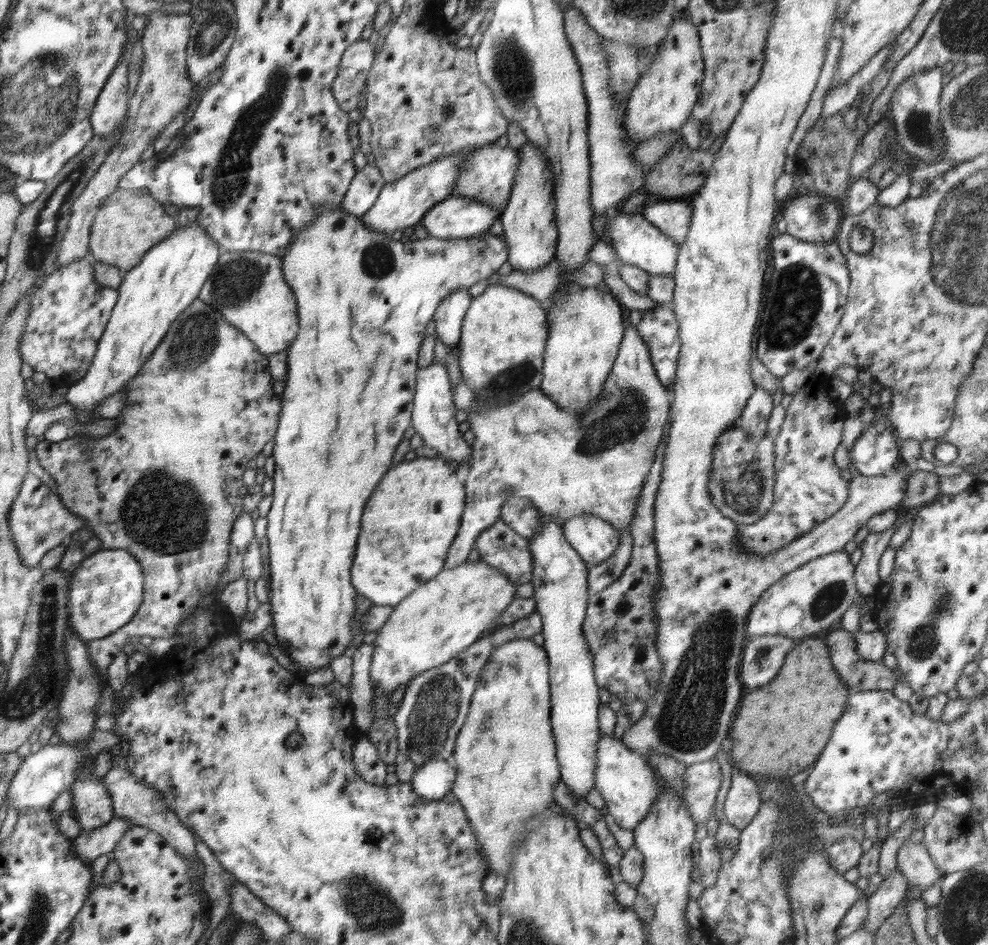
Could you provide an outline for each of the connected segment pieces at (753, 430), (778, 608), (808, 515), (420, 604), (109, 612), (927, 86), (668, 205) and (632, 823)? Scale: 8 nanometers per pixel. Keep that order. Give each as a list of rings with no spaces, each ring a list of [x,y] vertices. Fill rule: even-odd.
[[[755,387],[754,393],[750,395],[744,411],[738,420],[739,428],[748,432],[748,439],[752,443],[760,443],[760,439],[767,434],[768,418],[774,405],[773,394],[762,387]]]
[[[845,549],[819,556],[796,567],[768,586],[750,607],[744,623],[746,637],[780,634],[793,639],[804,638],[834,626],[851,605],[861,604],[866,598],[856,588],[854,567]]]
[[[822,374],[812,376],[786,406],[786,417],[774,446],[774,503],[757,522],[738,525],[738,546],[744,552],[758,556],[774,554],[827,521],[848,499],[850,481],[842,479],[834,459],[836,448],[841,444],[846,416],[841,404],[831,396],[830,386],[822,382],[824,378]]]
[[[466,560],[458,566],[442,569],[433,579],[417,586],[403,602],[398,603],[384,626],[379,628],[373,642],[371,683],[376,683],[386,695],[391,695],[400,684],[408,686],[412,677],[448,662],[481,637],[482,632],[517,598],[516,591],[517,586],[508,579],[506,573],[484,561]]]
[[[103,548],[88,556],[70,578],[70,629],[86,641],[108,637],[132,620],[144,594],[143,566],[130,551]]]
[[[934,67],[906,78],[898,84],[894,96],[890,97],[888,114],[894,119],[894,128],[902,150],[910,154],[913,161],[917,159],[923,164],[934,164],[940,159],[940,151],[946,141],[938,127],[942,89],[942,67]]]
[[[654,198],[652,201],[648,201],[639,211],[648,222],[664,231],[664,234],[672,237],[680,248],[680,245],[686,239],[686,235],[688,235],[688,229],[690,229],[691,206],[680,199]]]
[[[602,733],[599,738],[594,761],[594,788],[602,794],[607,813],[614,816],[616,824],[620,828],[634,830],[660,795],[660,778],[644,756],[628,749],[620,739]]]

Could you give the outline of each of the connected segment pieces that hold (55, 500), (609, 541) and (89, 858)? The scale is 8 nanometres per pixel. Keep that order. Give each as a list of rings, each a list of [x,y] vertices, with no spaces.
[[[28,474],[16,502],[12,504],[9,515],[9,527],[12,531],[12,541],[16,542],[20,558],[24,565],[35,567],[52,548],[66,542],[77,530],[84,529],[87,522],[76,517],[69,511],[59,498],[58,489],[54,493],[34,474]]]
[[[582,513],[566,520],[562,530],[564,538],[588,566],[604,562],[620,545],[620,531],[594,513]]]
[[[116,816],[116,820],[112,820],[100,829],[82,831],[72,840],[72,852],[76,854],[76,858],[92,863],[102,854],[114,853],[116,845],[130,828],[132,822]]]

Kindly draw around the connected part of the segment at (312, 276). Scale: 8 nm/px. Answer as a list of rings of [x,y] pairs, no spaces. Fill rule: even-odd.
[[[340,206],[334,209],[324,209],[318,217],[314,217],[314,221],[310,223],[310,225],[306,225],[304,229],[300,229],[300,233],[296,233],[296,237],[294,237],[294,241],[288,245],[285,254],[283,255],[282,260],[282,272],[284,272],[284,278],[286,278],[286,282],[288,286],[292,289],[294,296],[297,302],[297,310],[298,310],[298,320],[299,320],[299,329],[298,334],[296,335],[296,339],[292,342],[292,345],[288,347],[287,351],[287,362],[288,362],[288,374],[286,375],[286,387],[284,387],[284,392],[282,392],[281,397],[281,404],[282,410],[280,411],[280,420],[278,423],[278,428],[276,434],[274,436],[274,448],[272,458],[276,461],[276,470],[274,472],[274,492],[272,494],[273,501],[268,511],[268,532],[266,536],[268,536],[269,542],[269,562],[270,564],[270,594],[269,594],[269,601],[270,601],[270,611],[272,611],[272,624],[274,625],[275,632],[270,639],[275,642],[276,644],[280,645],[283,650],[288,654],[289,658],[293,661],[294,667],[297,670],[302,670],[301,673],[298,675],[304,677],[304,675],[308,674],[308,671],[315,671],[318,668],[324,666],[330,666],[331,661],[336,658],[336,656],[340,656],[340,654],[344,654],[345,650],[350,646],[351,643],[354,643],[356,637],[352,633],[352,617],[354,617],[354,613],[356,613],[356,603],[354,603],[354,596],[356,590],[352,586],[351,582],[351,568],[352,566],[352,558],[354,558],[354,554],[356,554],[356,540],[358,540],[358,534],[360,534],[360,520],[362,520],[362,508],[366,506],[366,502],[368,502],[368,498],[370,498],[370,494],[374,492],[374,488],[376,488],[376,484],[380,482],[380,478],[392,468],[392,456],[394,456],[394,450],[396,450],[396,444],[400,444],[402,442],[402,438],[404,438],[404,432],[406,432],[407,428],[410,426],[411,420],[411,412],[412,412],[412,402],[414,398],[415,386],[416,386],[416,374],[418,374],[418,366],[417,366],[417,358],[419,355],[420,346],[424,337],[426,335],[426,326],[430,320],[433,320],[434,313],[436,312],[437,306],[440,304],[442,299],[448,297],[450,293],[454,290],[458,290],[462,287],[468,289],[476,282],[480,282],[480,280],[484,279],[491,279],[494,280],[497,276],[497,271],[502,266],[502,264],[506,264],[508,261],[509,251],[508,245],[506,245],[506,241],[500,235],[493,235],[490,232],[484,232],[484,234],[480,234],[480,236],[472,236],[470,238],[454,238],[454,239],[437,239],[434,237],[426,237],[422,240],[418,238],[412,239],[405,239],[402,230],[396,230],[394,233],[389,234],[384,231],[374,231],[372,227],[366,225],[359,216],[350,215],[350,213],[344,211],[344,209],[340,209]]]

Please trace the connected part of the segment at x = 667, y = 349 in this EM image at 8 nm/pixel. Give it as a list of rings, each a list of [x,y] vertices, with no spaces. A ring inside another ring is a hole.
[[[661,305],[644,311],[642,320],[636,324],[640,337],[648,343],[648,351],[660,382],[667,387],[676,378],[676,362],[680,354],[678,321],[673,309]]]

